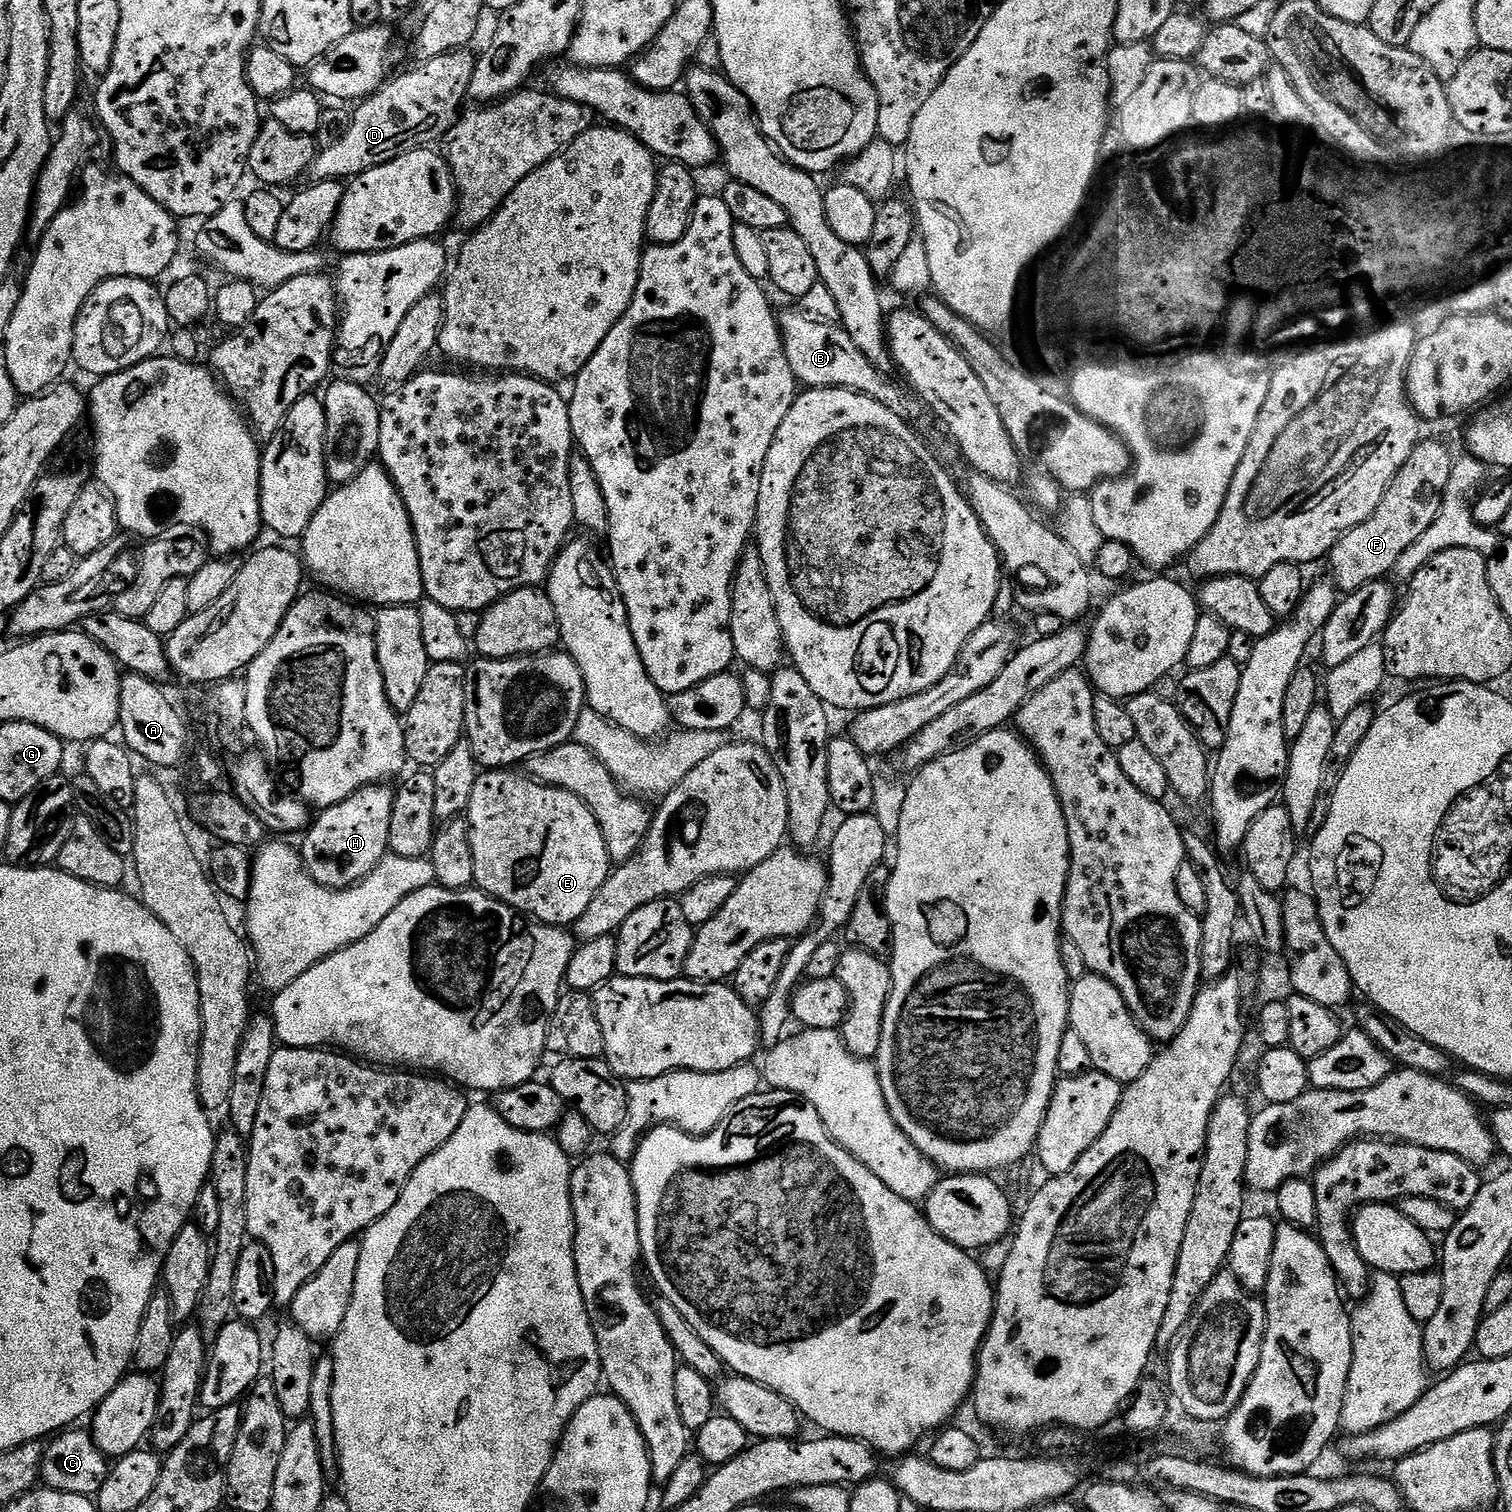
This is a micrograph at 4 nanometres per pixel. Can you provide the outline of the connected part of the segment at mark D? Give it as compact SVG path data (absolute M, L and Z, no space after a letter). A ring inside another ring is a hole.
M468 50L447 52L438 58L430 58L417 63L415 65L417 68L412 68L409 72L402 73L401 76L393 75L377 92L364 97L355 105L352 112L350 130L346 130L346 134L342 134L342 138L338 138L334 146L320 148L317 151L310 169L310 175L313 176L311 179L316 182L322 180L347 182L374 166L382 166L390 162L401 152L413 152L416 148L435 145L436 139L437 143L441 138L447 136L461 115L460 103L469 99L468 87L470 78L474 78L477 62L477 57L471 56L470 53L471 51Z

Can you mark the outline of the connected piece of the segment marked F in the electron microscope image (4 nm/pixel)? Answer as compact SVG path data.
M1421 439L1416 448L1406 458L1406 466L1398 470L1394 482L1382 494L1382 502L1378 502L1378 510L1366 518L1358 526L1354 526L1332 547L1332 551L1326 557L1326 564L1332 567L1331 583L1335 584L1341 593L1347 594L1366 586L1375 580L1384 580L1385 577L1395 569L1398 557L1418 539L1428 527L1434 518L1438 518L1438 510L1444 501L1444 491L1446 482L1450 482L1450 470L1452 469L1453 453L1448 453L1448 448L1440 440Z

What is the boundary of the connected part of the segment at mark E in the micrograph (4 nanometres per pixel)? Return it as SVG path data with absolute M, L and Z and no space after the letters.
M484 770L477 775L474 782L474 794L470 794L470 806L466 813L468 821L468 837L470 838L470 854L474 854L474 884L487 896L492 896L495 900L501 900L504 904L509 904L517 912L534 920L541 920L544 924L554 924L557 926L571 926L576 923L581 914L590 906L590 898L598 894L602 882L606 882L610 871L610 861L606 842L602 838L602 830L590 814L590 810L574 794L570 794L565 788L553 788L550 784L541 784L538 780L533 780L531 776L520 770Z

